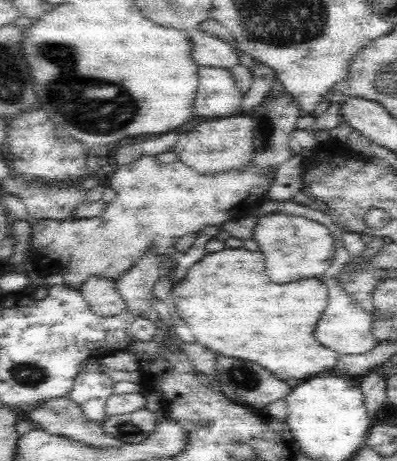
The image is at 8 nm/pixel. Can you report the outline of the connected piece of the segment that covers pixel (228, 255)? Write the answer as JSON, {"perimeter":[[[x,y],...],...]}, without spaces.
{"perimeter":[[[223,249],[219,253],[205,255],[195,263],[185,279],[174,287],[166,303],[189,325],[195,342],[223,356],[251,361],[282,380],[311,378],[331,371],[339,362],[339,353],[327,347],[319,347],[313,333],[317,321],[327,309],[329,293],[318,278],[295,280],[293,283],[271,283],[265,275],[263,255],[259,251]]]}

